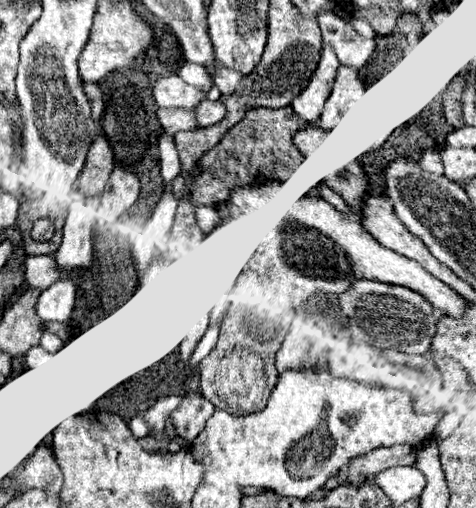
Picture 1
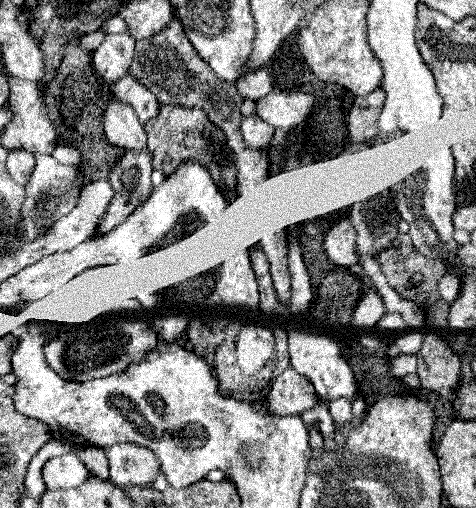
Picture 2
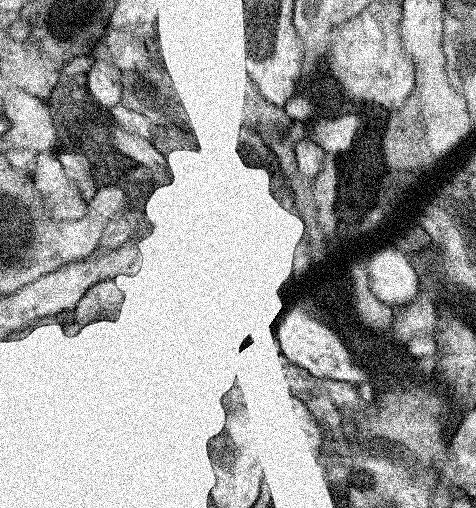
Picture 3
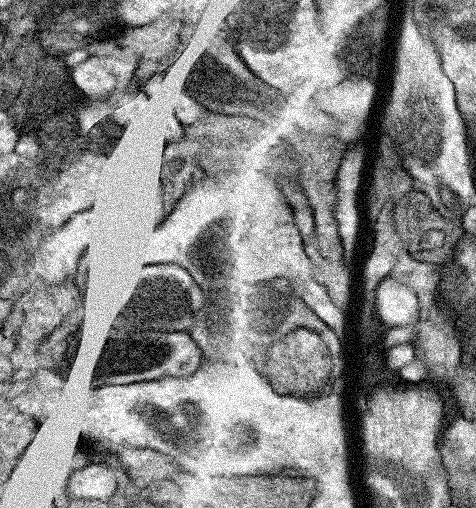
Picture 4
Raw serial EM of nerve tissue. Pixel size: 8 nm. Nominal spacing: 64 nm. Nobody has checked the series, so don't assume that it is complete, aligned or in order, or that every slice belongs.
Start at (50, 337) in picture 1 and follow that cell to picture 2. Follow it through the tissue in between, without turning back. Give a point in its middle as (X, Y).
(408, 364)

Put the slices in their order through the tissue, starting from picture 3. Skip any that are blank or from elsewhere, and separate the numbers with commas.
3, 2, 4, 1

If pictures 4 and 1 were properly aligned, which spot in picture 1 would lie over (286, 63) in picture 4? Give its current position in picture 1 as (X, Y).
(237, 50)

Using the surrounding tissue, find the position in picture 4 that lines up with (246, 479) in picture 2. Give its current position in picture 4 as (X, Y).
(318, 477)

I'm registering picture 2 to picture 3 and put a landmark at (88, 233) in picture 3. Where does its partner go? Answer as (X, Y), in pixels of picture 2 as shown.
(74, 227)

